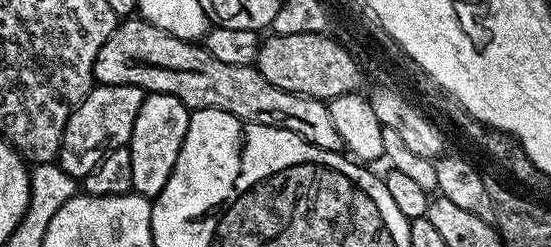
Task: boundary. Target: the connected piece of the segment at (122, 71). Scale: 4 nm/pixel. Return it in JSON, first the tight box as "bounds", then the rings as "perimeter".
{"bounds":[94,17,343,151],"perimeter":[[[141,17],[119,22],[112,37],[104,41],[96,57],[94,77],[99,84],[136,85],[146,93],[168,93],[191,109],[231,111],[246,123],[288,129],[325,151],[343,150],[340,133],[336,133],[332,113],[323,100],[276,89],[264,81],[257,66],[224,65],[205,46],[172,37]]]}

